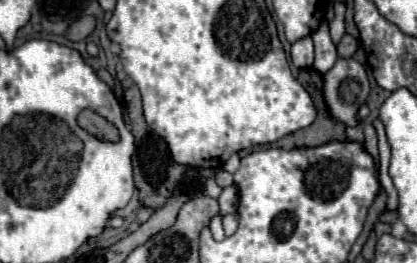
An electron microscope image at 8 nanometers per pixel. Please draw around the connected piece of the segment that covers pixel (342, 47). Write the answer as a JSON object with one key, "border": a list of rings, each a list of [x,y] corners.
{"border":[[[343,35],[341,43],[337,45],[339,57],[349,57],[349,55],[353,55],[357,49],[359,49],[359,41],[357,41],[353,35]]]}

